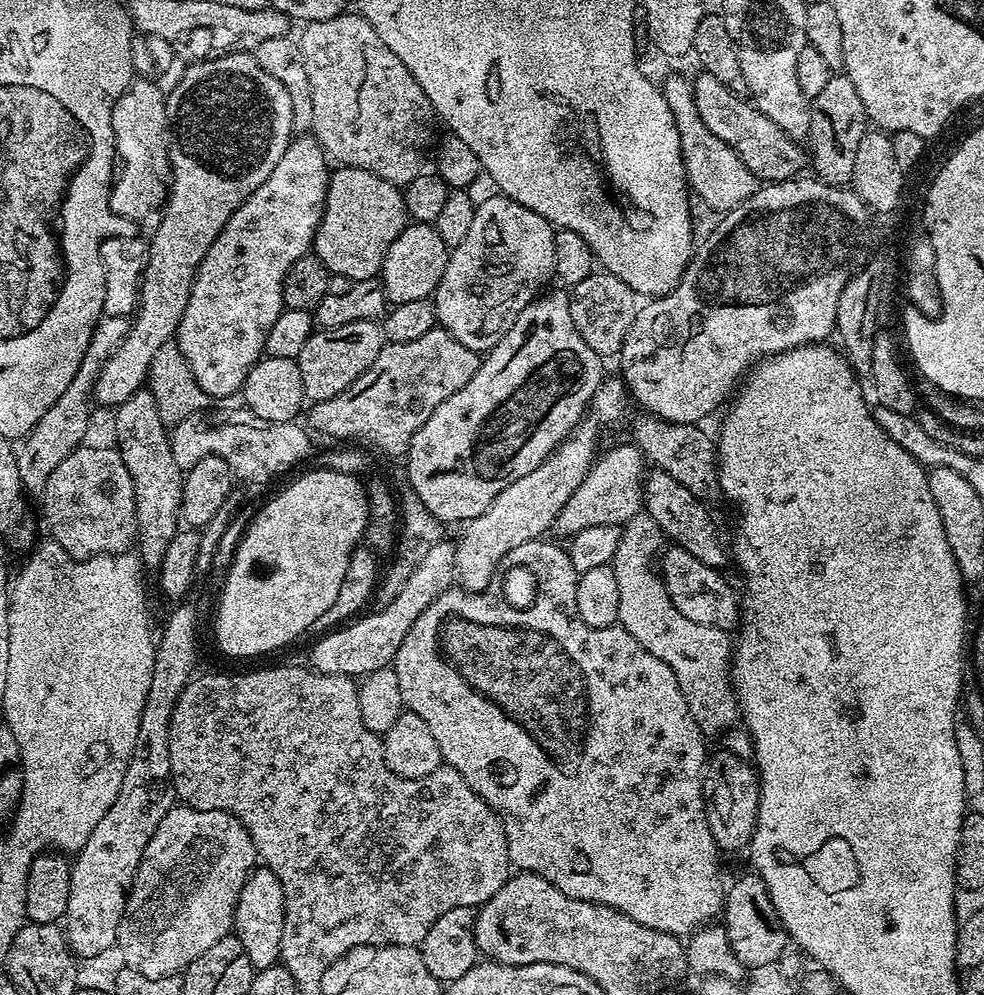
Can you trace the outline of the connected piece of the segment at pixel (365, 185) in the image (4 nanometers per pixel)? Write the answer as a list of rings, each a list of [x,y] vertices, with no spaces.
[[[340,166],[331,173],[328,181],[328,204],[324,208],[324,218],[316,232],[315,255],[328,267],[329,273],[346,275],[352,281],[371,280],[381,271],[384,256],[394,238],[406,227],[406,213],[401,189],[388,184],[372,172],[361,168]]]

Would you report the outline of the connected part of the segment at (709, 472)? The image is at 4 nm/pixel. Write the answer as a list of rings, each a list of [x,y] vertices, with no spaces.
[[[640,414],[632,424],[632,436],[636,439],[633,440],[635,447],[640,449],[640,455],[649,465],[682,482],[682,486],[686,486],[686,490],[700,501],[709,502],[721,495],[718,448],[713,437],[711,440],[702,429],[694,424],[675,424],[660,416]]]

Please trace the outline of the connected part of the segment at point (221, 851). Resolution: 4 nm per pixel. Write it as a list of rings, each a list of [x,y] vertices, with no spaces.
[[[187,806],[172,807],[166,814],[166,818],[162,818],[154,838],[150,838],[150,842],[145,846],[144,856],[136,868],[136,875],[132,877],[132,890],[128,893],[124,917],[120,920],[116,935],[118,952],[120,948],[121,954],[124,955],[123,963],[136,972],[141,972],[143,976],[170,976],[187,968],[203,952],[210,950],[210,946],[214,946],[214,942],[218,942],[223,936],[229,935],[233,931],[236,900],[240,896],[242,886],[248,881],[248,874],[253,871],[257,860],[256,848],[248,836],[248,829],[240,821],[235,820],[233,816],[228,815],[227,812],[199,812]]]

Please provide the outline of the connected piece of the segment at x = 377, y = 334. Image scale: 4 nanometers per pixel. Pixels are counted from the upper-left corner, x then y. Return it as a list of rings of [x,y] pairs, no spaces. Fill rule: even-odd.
[[[374,320],[337,324],[334,328],[315,331],[298,357],[305,397],[315,402],[342,394],[376,361],[381,347],[382,328]]]

